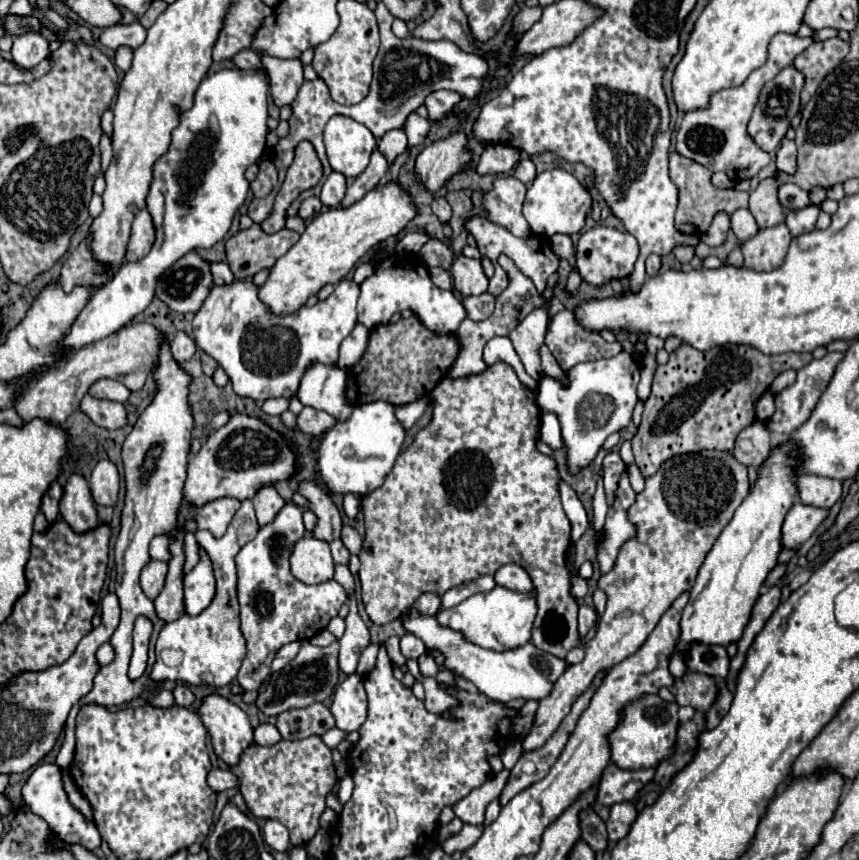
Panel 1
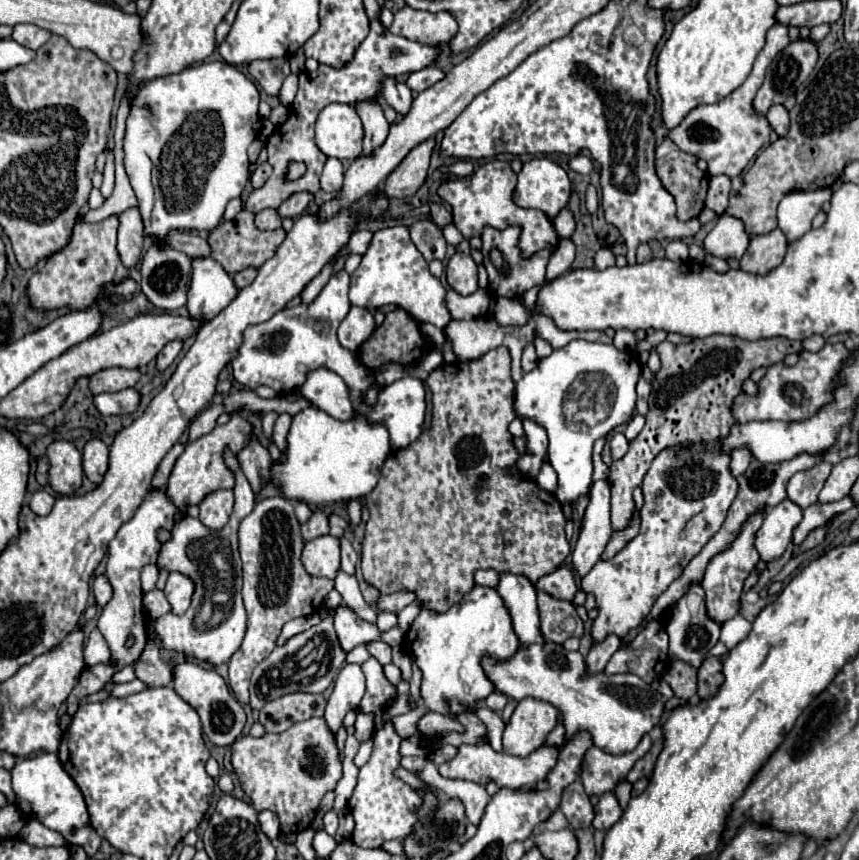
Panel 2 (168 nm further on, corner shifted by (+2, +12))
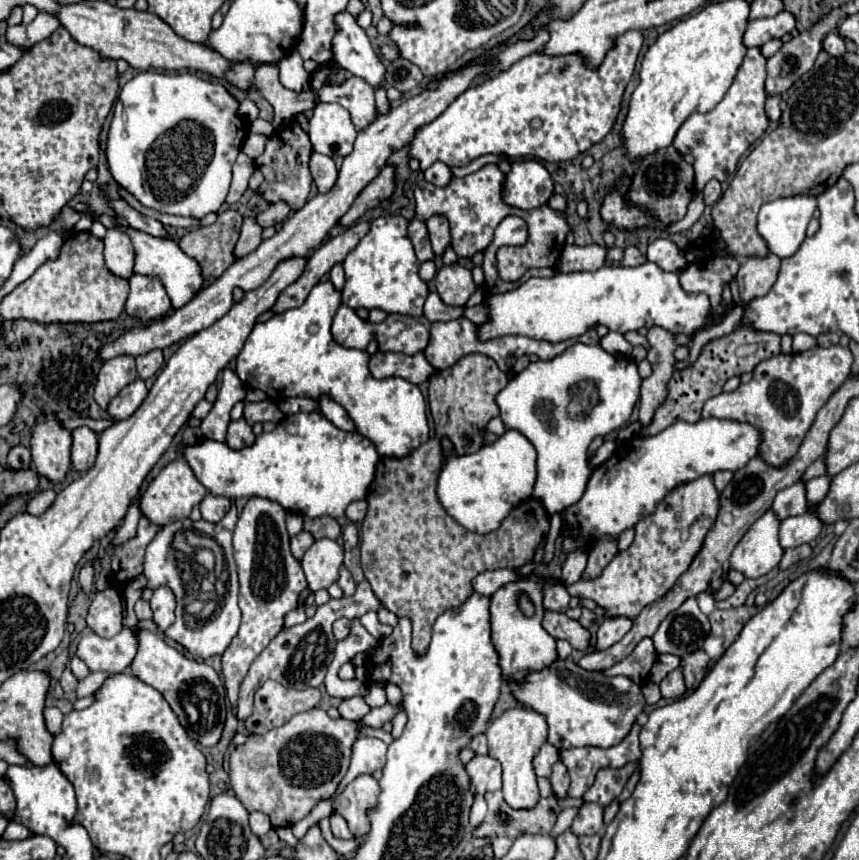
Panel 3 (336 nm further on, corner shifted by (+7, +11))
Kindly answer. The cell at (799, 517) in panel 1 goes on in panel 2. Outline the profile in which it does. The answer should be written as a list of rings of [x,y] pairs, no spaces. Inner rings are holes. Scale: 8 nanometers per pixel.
[[[784,500],[778,506],[770,508],[764,514],[764,522],[754,536],[754,548],[760,554],[760,560],[774,562],[778,560],[786,546],[792,542],[794,526],[802,520],[802,508],[794,502]]]

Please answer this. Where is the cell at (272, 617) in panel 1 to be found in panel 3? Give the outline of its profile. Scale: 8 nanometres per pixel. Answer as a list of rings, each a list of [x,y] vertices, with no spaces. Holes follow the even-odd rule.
[[[251,497],[243,507],[233,531],[233,549],[239,569],[239,607],[243,611],[241,629],[223,653],[223,679],[227,697],[237,713],[237,699],[241,681],[251,661],[271,643],[271,639],[283,629],[283,617],[297,609],[301,591],[307,589],[307,581],[301,563],[293,559],[289,547],[289,533],[285,527],[285,509],[269,499]]]

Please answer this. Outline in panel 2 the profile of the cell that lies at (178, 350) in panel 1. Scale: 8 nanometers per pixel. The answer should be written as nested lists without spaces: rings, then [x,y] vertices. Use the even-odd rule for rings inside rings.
[[[182,340],[168,342],[168,344],[162,348],[162,352],[158,354],[158,358],[156,358],[156,368],[158,368],[160,372],[162,372],[162,370],[166,370],[166,368],[176,360],[176,356],[178,356],[180,348],[182,348]]]

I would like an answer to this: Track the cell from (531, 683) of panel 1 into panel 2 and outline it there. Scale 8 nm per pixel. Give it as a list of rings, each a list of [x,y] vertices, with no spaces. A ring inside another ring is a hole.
[[[554,642],[520,648],[510,660],[498,664],[484,658],[482,664],[496,688],[514,700],[530,696],[552,704],[562,714],[566,742],[578,732],[588,732],[592,744],[608,754],[634,750],[640,738],[660,724],[660,716],[664,712],[664,698],[636,674],[590,674],[580,652],[568,652]]]

